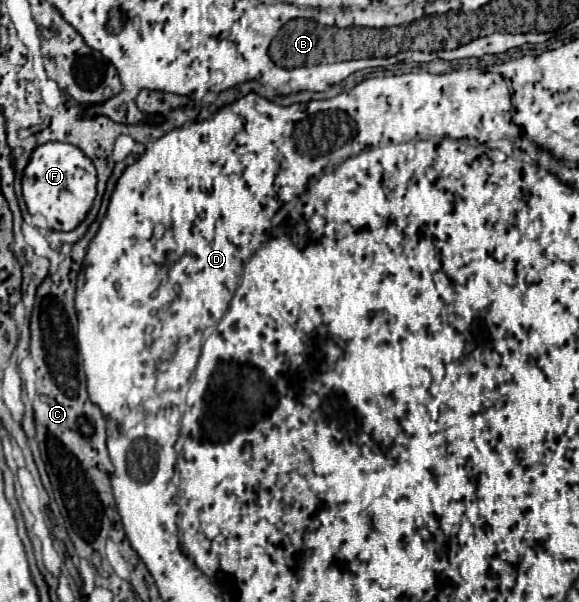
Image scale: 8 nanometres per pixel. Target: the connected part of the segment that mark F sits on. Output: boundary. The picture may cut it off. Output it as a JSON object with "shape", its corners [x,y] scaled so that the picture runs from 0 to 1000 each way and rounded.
{"shape":[[[85,234],[64,244],[40,284],[40,331],[50,354],[71,354],[95,384],[123,384],[147,364],[168,324],[164,307],[168,291],[157,264],[136,244],[105,234]]]}

